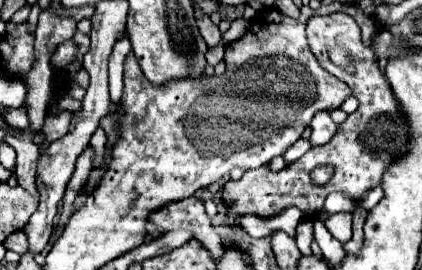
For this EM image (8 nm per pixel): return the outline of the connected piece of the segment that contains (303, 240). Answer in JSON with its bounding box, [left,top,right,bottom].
[295,220,313,254]

